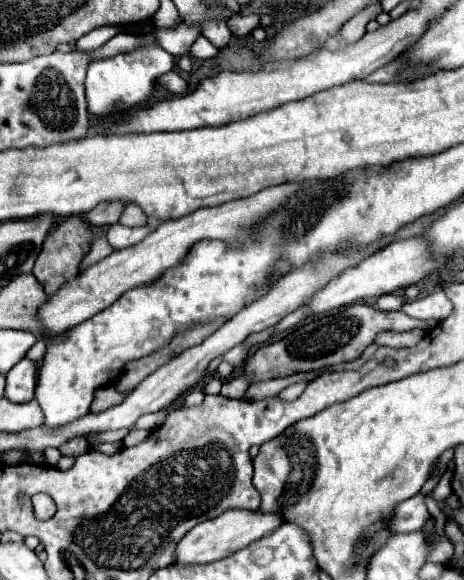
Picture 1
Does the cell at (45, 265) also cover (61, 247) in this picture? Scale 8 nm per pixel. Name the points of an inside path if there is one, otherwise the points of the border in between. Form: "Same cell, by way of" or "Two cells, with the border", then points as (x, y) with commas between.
Same cell, by way of (55, 254)

